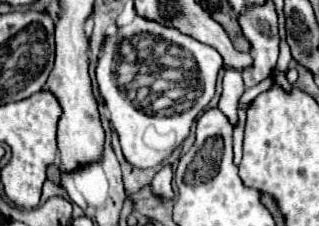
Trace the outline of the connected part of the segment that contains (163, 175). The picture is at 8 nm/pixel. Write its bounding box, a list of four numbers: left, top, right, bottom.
[151,165,175,201]

